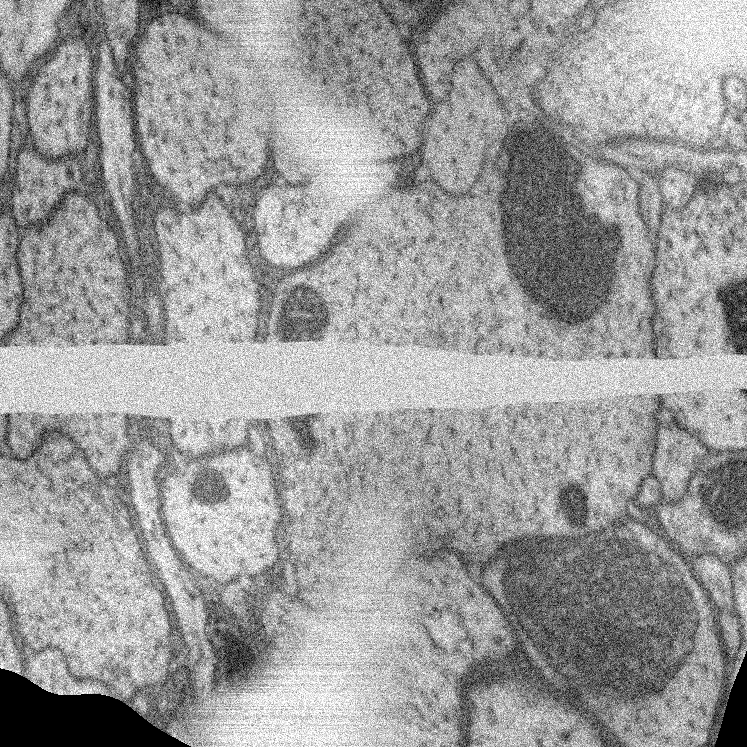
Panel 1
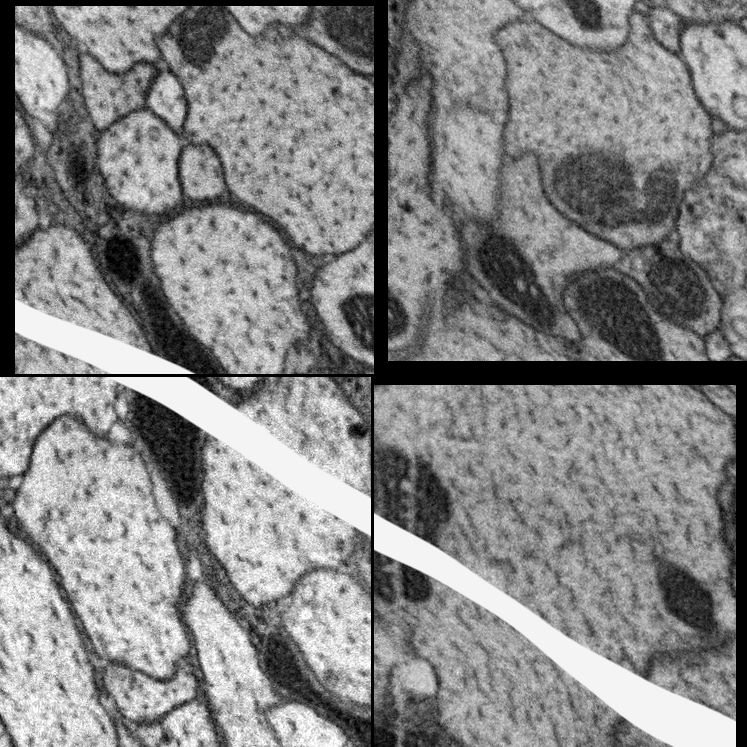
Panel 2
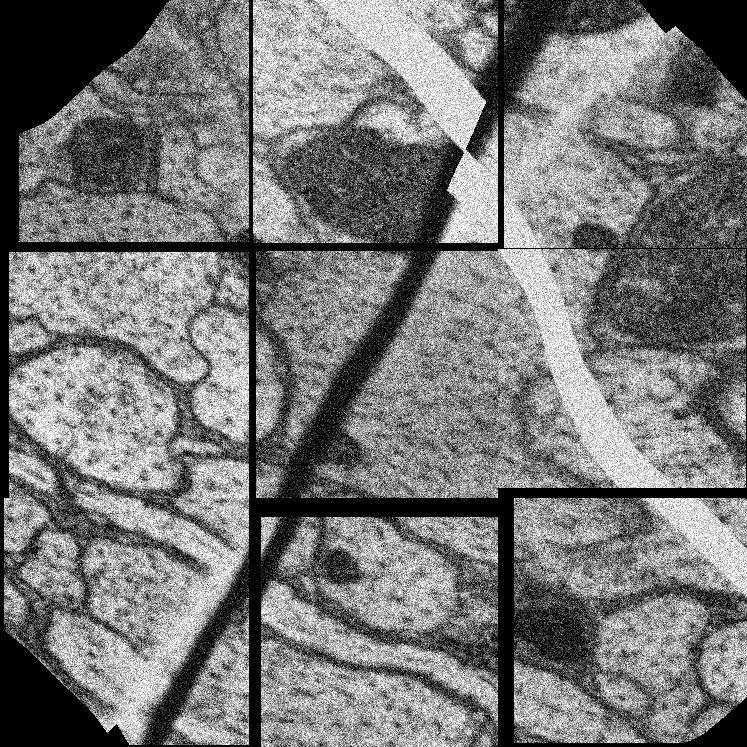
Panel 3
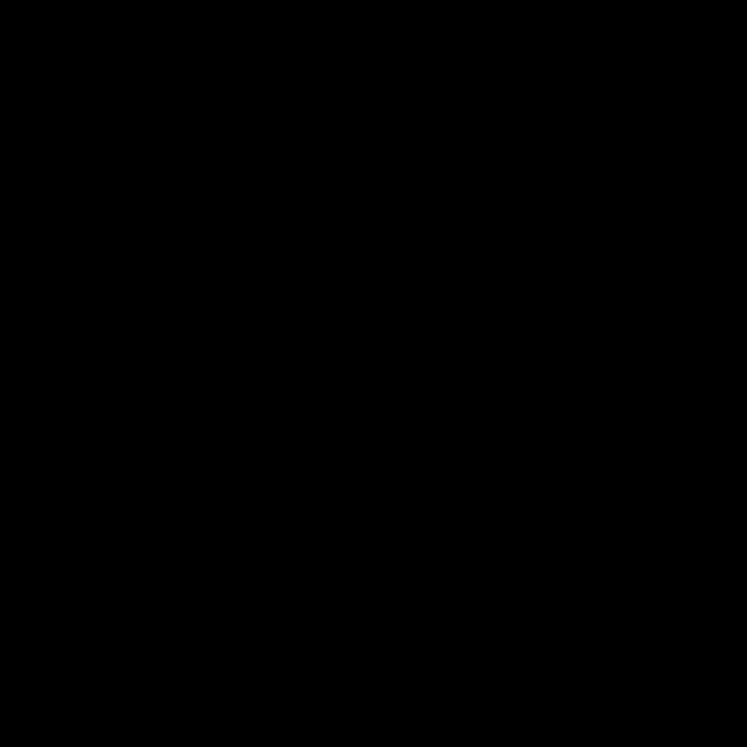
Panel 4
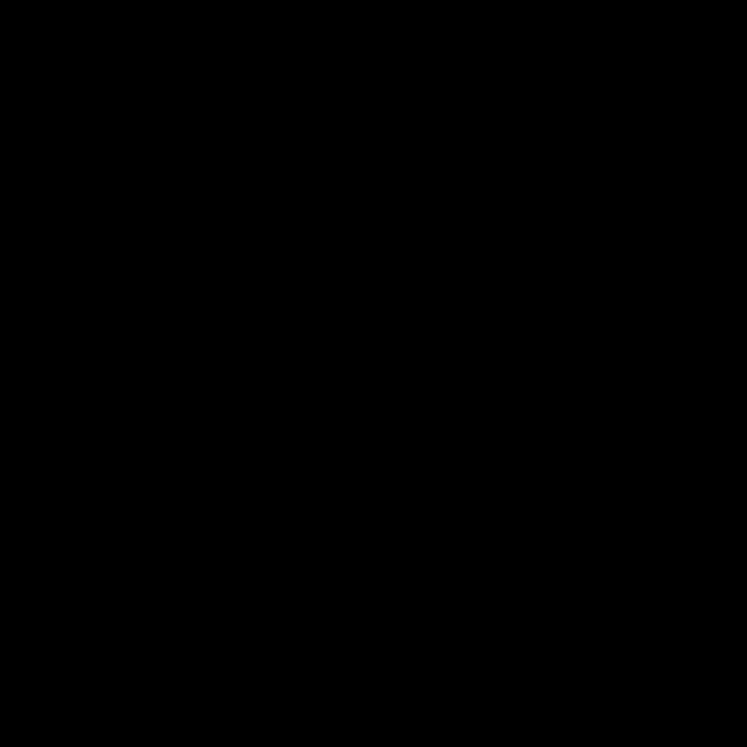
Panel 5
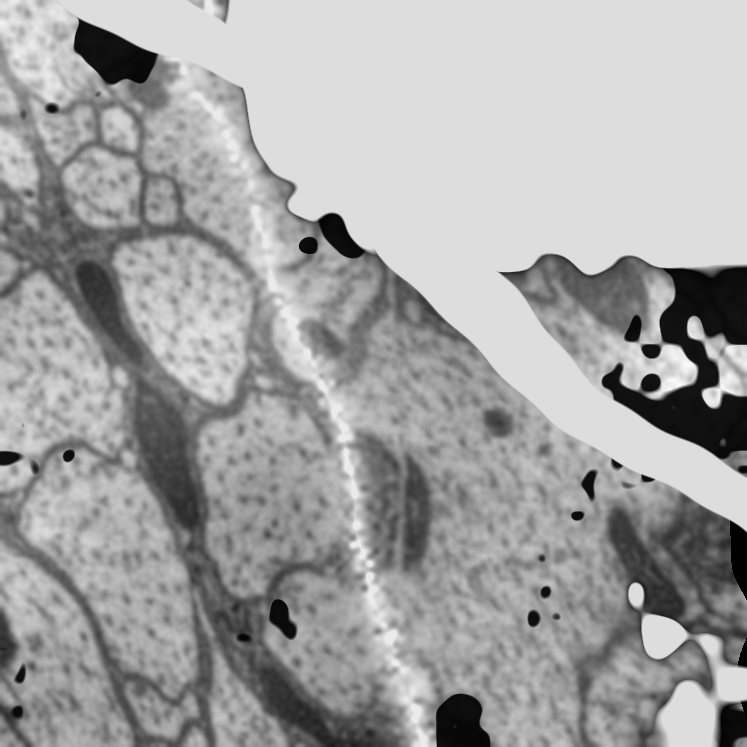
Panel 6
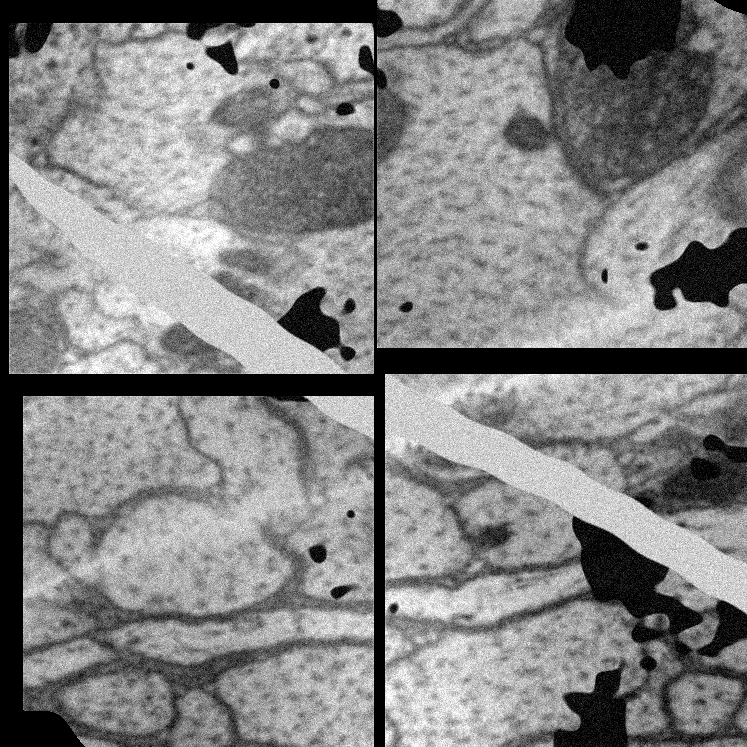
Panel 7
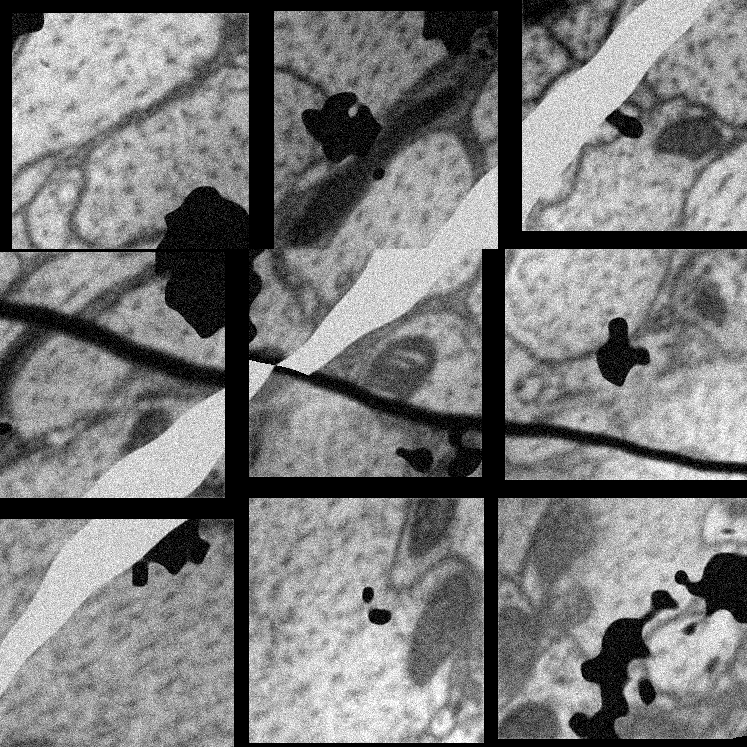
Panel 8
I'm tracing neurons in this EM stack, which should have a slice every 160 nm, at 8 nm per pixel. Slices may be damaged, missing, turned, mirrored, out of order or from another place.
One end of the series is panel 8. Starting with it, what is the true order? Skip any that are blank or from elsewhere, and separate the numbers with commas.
8, 2, 6, 7, 3, 1

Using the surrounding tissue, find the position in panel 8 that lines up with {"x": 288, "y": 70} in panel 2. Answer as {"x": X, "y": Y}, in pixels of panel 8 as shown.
{"x": 671, "y": 216}

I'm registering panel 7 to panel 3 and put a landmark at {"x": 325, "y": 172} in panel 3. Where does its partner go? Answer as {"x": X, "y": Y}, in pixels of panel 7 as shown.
{"x": 222, "y": 207}

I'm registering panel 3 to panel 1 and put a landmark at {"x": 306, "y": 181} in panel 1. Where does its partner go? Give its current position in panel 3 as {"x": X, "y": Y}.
{"x": 187, "y": 367}

